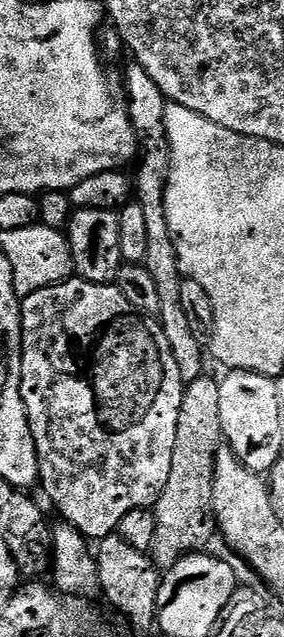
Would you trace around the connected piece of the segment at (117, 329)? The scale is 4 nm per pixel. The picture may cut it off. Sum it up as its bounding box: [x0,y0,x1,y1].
[21,276,187,540]

